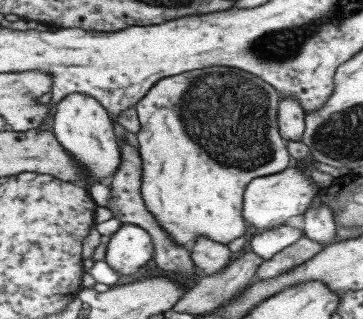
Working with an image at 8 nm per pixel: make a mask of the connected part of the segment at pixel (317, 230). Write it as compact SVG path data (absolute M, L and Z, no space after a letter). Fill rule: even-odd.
M321 194L313 197L313 203L303 213L303 233L305 237L321 243L331 245L337 237L337 225L333 213L327 205L322 205Z

